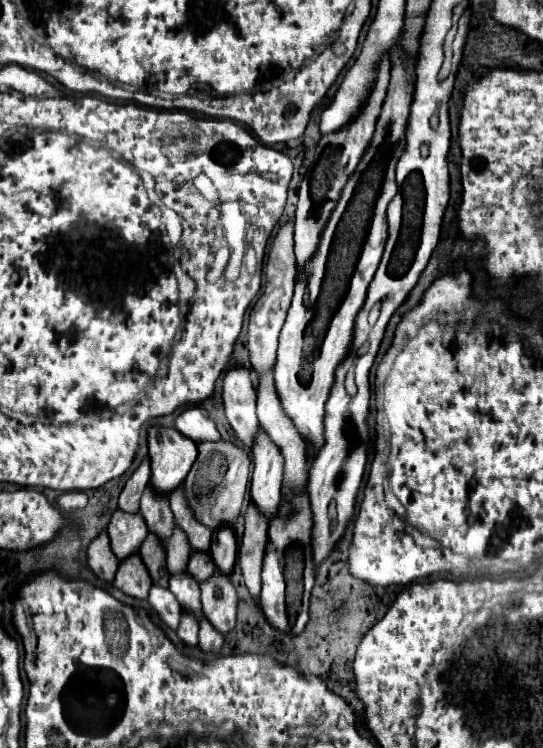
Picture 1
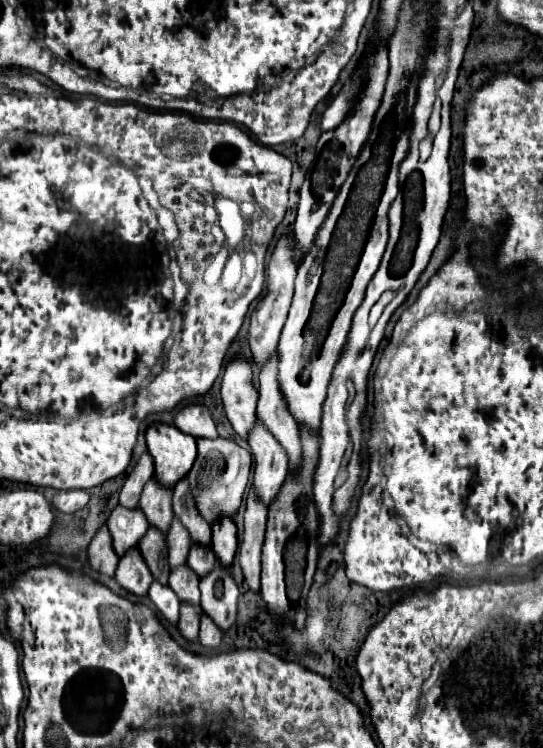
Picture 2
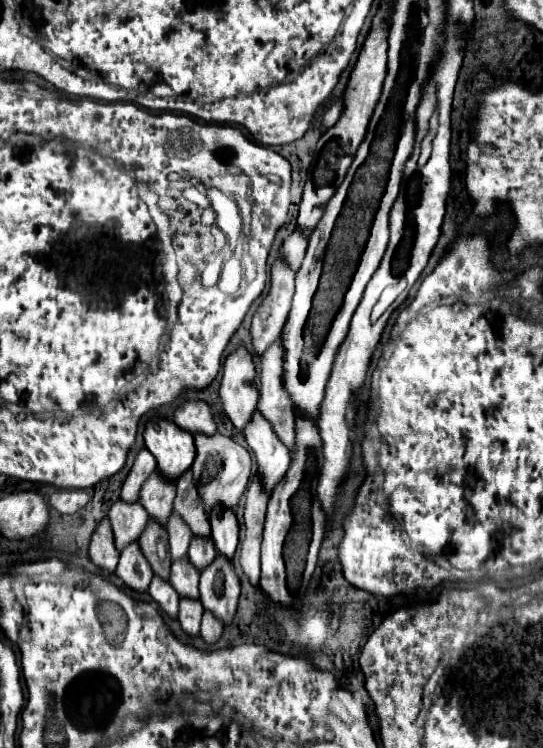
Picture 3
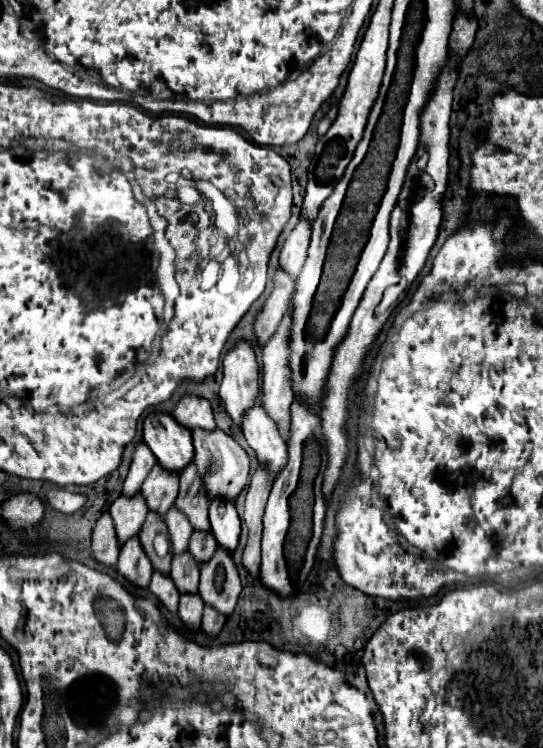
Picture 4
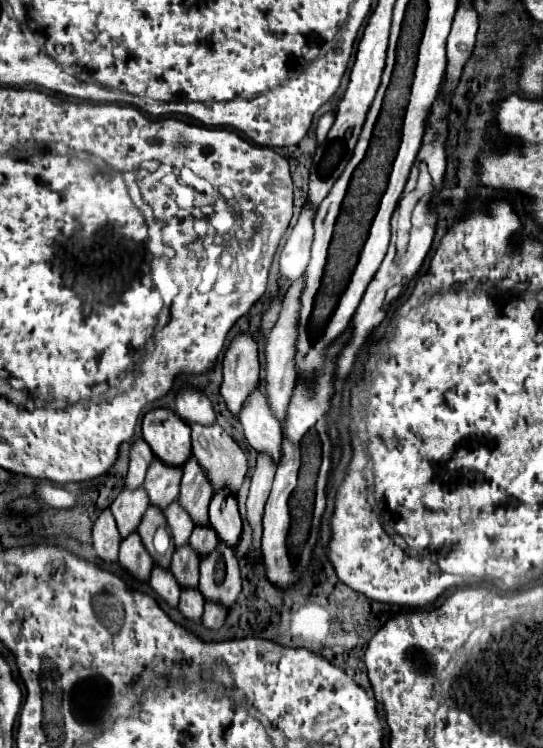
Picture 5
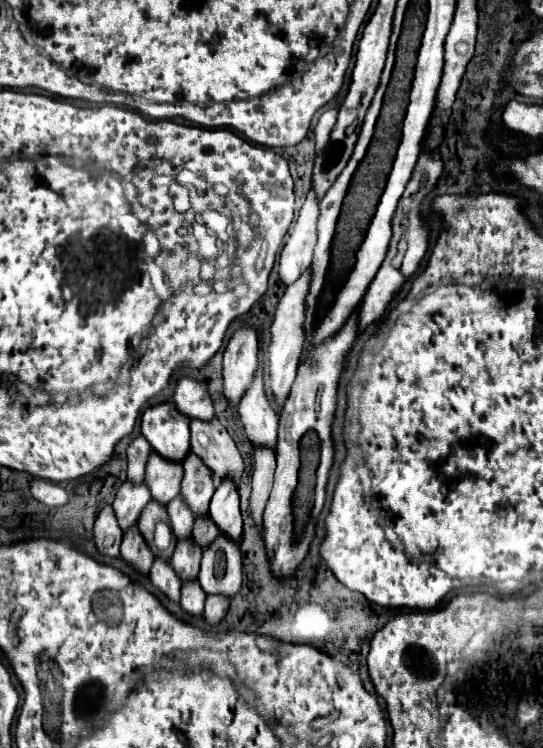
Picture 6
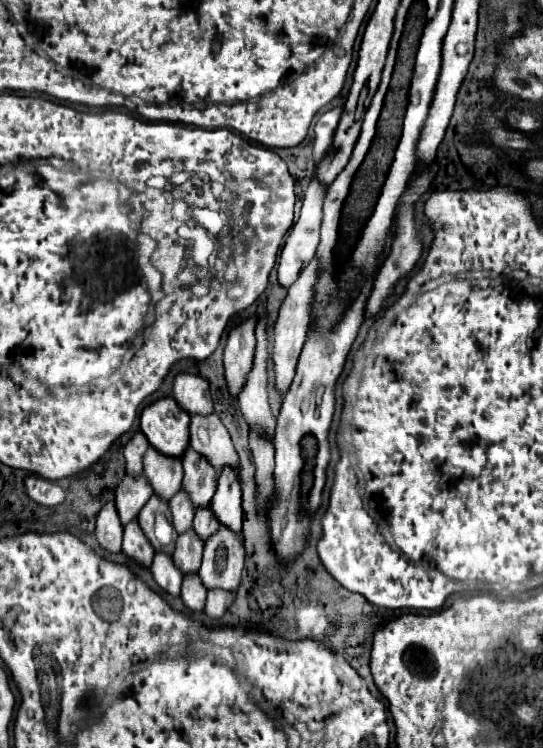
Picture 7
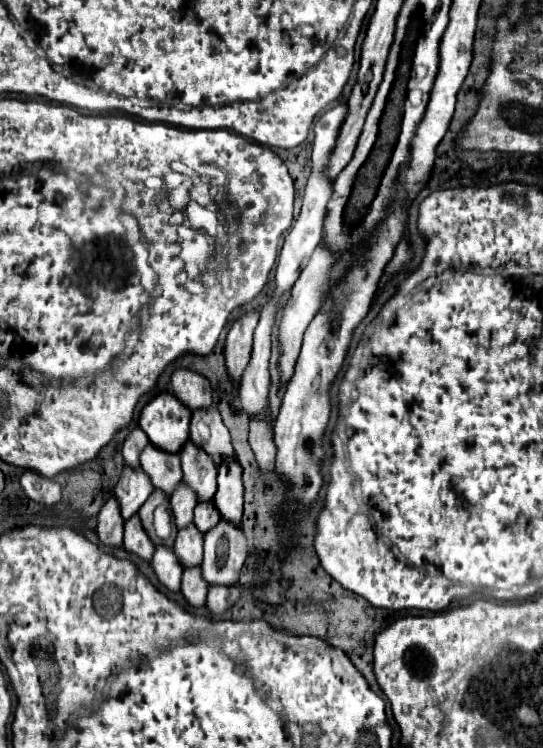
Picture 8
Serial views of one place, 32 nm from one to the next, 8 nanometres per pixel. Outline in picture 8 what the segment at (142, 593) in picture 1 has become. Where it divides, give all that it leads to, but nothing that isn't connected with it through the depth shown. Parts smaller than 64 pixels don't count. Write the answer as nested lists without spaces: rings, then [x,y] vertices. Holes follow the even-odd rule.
[[[132,516],[132,520],[128,520],[128,522],[124,524],[124,548],[126,548],[130,554],[136,554],[138,558],[142,558],[142,560],[146,560],[146,562],[152,560],[154,544],[150,542],[148,534],[144,532],[138,516]]]

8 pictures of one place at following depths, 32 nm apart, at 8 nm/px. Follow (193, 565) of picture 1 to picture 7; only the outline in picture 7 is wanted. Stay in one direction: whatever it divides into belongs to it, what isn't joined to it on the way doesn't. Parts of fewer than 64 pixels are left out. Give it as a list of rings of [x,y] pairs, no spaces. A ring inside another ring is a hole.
[[[204,508],[204,512],[196,512],[194,516],[194,532],[200,540],[208,540],[210,536],[214,536],[218,532],[218,524],[216,524],[216,518],[212,518],[212,510],[210,508]]]

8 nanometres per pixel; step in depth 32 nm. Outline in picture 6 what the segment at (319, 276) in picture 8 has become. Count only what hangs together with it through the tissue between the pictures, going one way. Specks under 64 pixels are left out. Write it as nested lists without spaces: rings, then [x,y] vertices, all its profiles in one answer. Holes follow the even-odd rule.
[[[304,272],[294,284],[290,284],[278,304],[276,310],[276,318],[274,324],[270,328],[270,346],[268,346],[268,370],[270,370],[270,390],[272,390],[272,398],[274,404],[278,408],[278,414],[290,394],[292,382],[296,378],[296,370],[298,370],[298,358],[300,358],[300,336],[302,336],[302,328],[300,328],[300,320],[304,320],[304,292],[308,292],[308,272]]]

